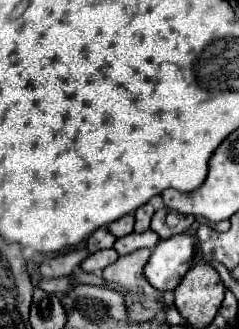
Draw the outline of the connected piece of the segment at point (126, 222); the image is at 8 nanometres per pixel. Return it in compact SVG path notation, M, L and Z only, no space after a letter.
M125 215L125 217L121 217L119 221L113 221L111 225L107 225L107 229L115 235L115 237L123 237L123 235L127 235L129 231L133 231L133 215Z

